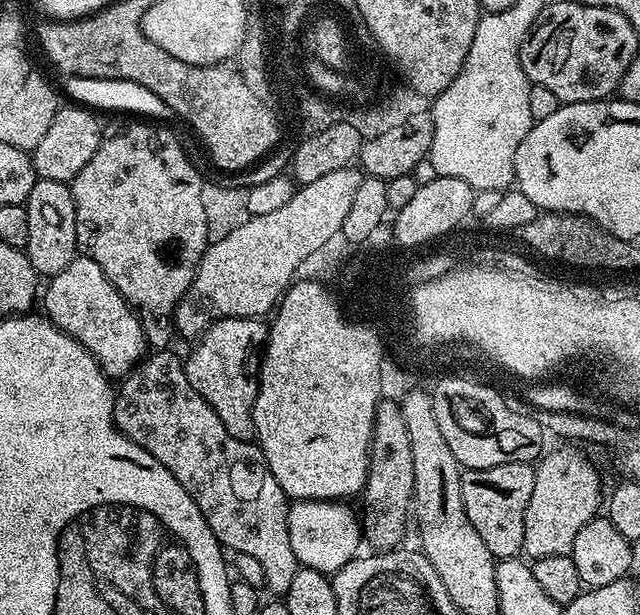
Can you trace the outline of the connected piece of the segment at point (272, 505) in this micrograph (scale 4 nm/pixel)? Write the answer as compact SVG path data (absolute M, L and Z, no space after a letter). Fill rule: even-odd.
M158 352L155 356L149 356L121 381L122 389L117 389L114 397L114 427L136 442L136 446L148 450L148 454L155 456L176 478L176 482L188 490L196 506L200 506L200 514L204 514L219 544L236 546L238 552L259 560L264 569L267 593L278 598L285 597L300 565L296 554L292 554L292 538L288 538L288 498L280 482L272 478L272 470L268 470L261 448L257 443L232 438L232 434L224 430L224 422L220 422L216 410L212 410L212 406L208 406L208 402L204 402L196 390L192 390L192 382L188 382L181 355L178 357L170 352Z

